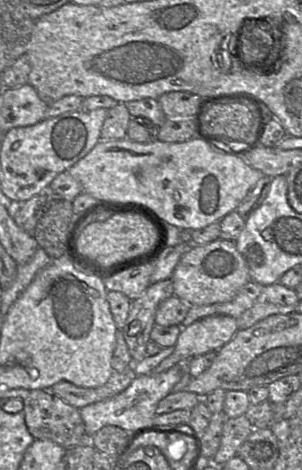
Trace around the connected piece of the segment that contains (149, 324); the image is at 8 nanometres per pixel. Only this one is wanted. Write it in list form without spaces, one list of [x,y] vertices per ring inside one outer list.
[[[170,279],[151,283],[142,295],[131,301],[129,314],[122,329],[130,356],[139,362],[147,356],[146,346],[155,325],[155,314],[159,305],[174,295]]]

